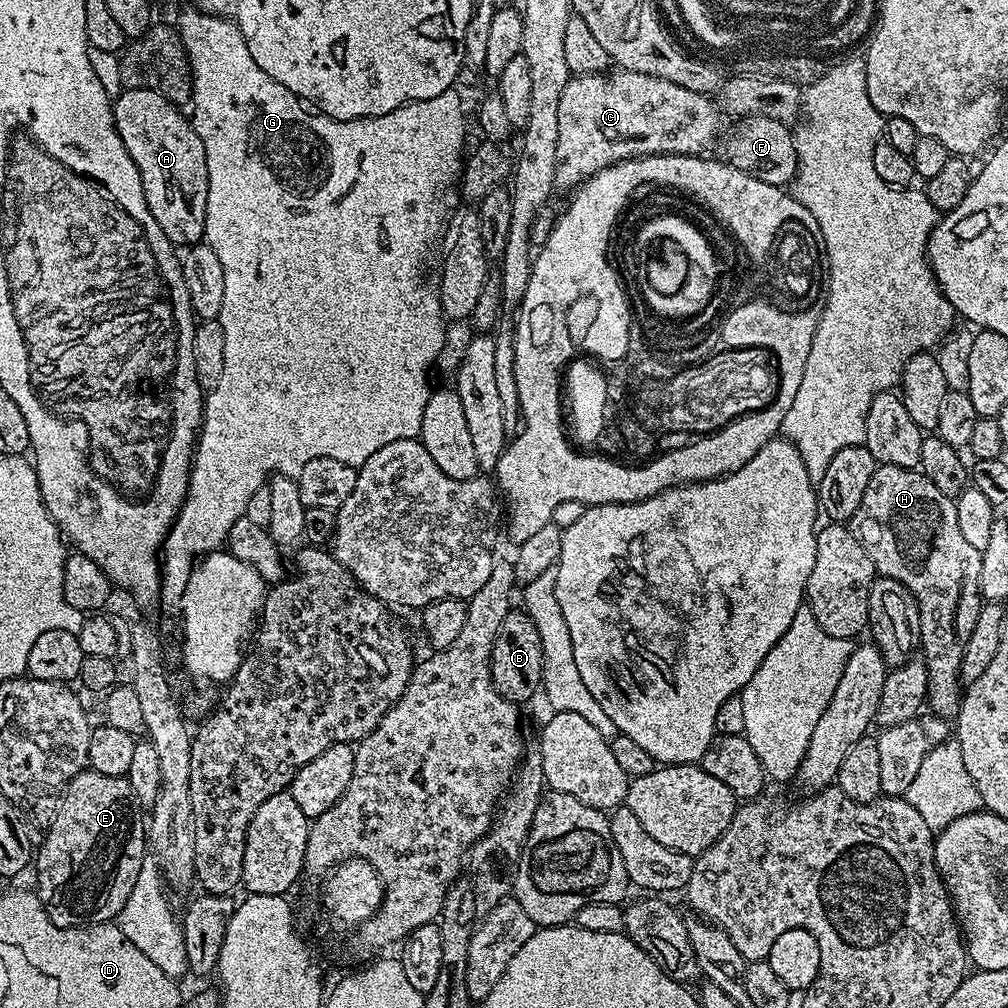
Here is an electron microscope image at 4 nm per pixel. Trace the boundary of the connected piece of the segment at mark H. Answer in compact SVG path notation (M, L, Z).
M881 464L877 467L874 478L870 478L870 486L866 486L866 498L862 498L862 506L858 506L854 517L854 531L858 542L862 542L862 550L866 550L866 554L870 554L870 562L874 562L877 573L902 582L902 586L906 586L906 590L910 590L910 594L916 600L918 618L920 619L918 648L921 653L924 651L922 659L928 671L928 698L926 704L929 709L932 707L932 712L936 716L955 717L956 713L960 711L960 701L962 699L962 681L960 679L962 654L964 653L966 642L974 630L974 622L978 622L978 614L982 607L982 597L980 595L980 575L982 574L981 552L974 550L974 546L970 546L970 542L966 542L962 529L958 526L958 510L956 509L955 499L942 494L942 490L938 490L938 486L934 486L934 482L930 482L930 478L926 478L923 472L916 468L903 468L902 466Z

